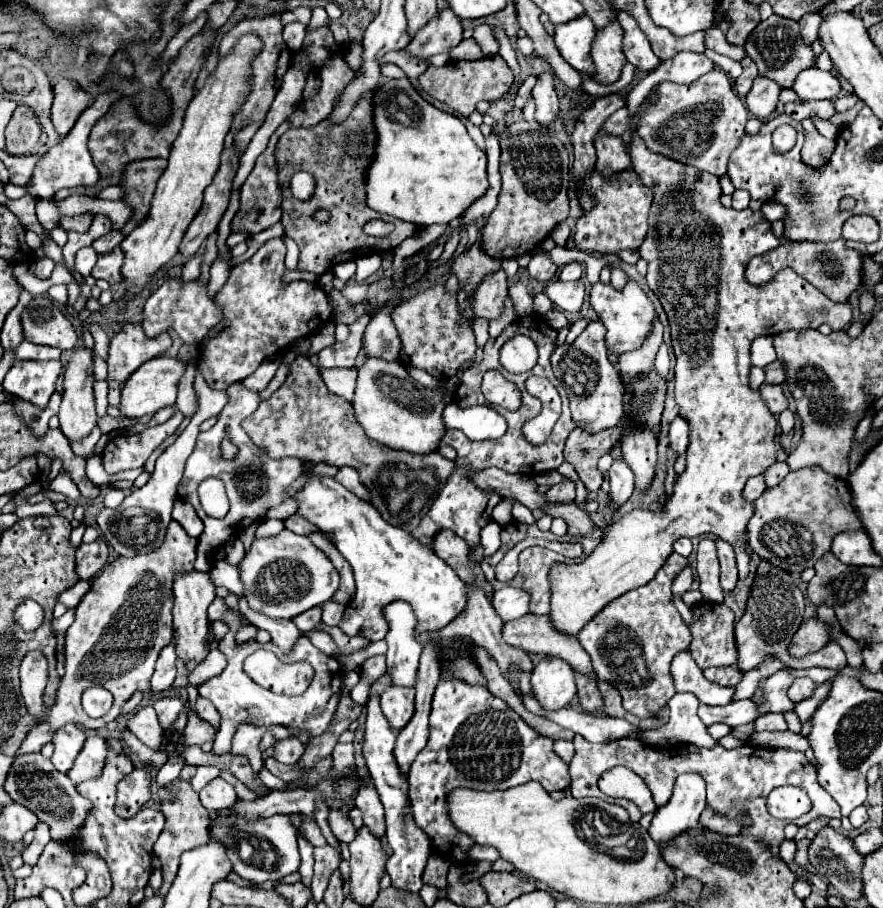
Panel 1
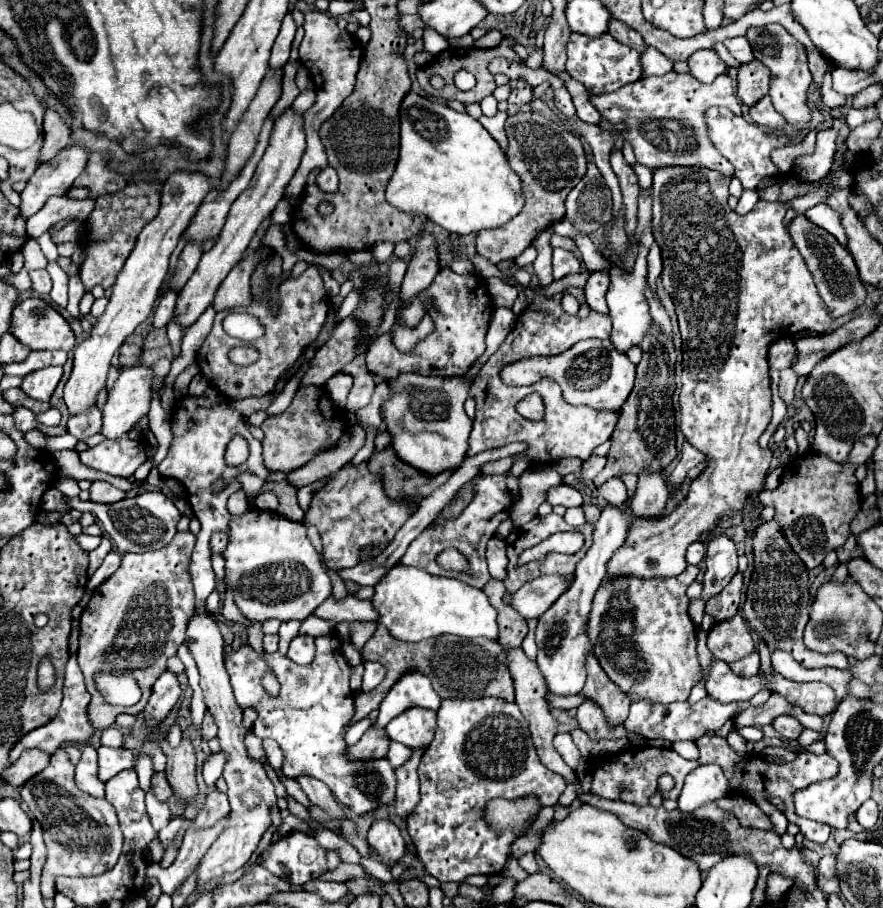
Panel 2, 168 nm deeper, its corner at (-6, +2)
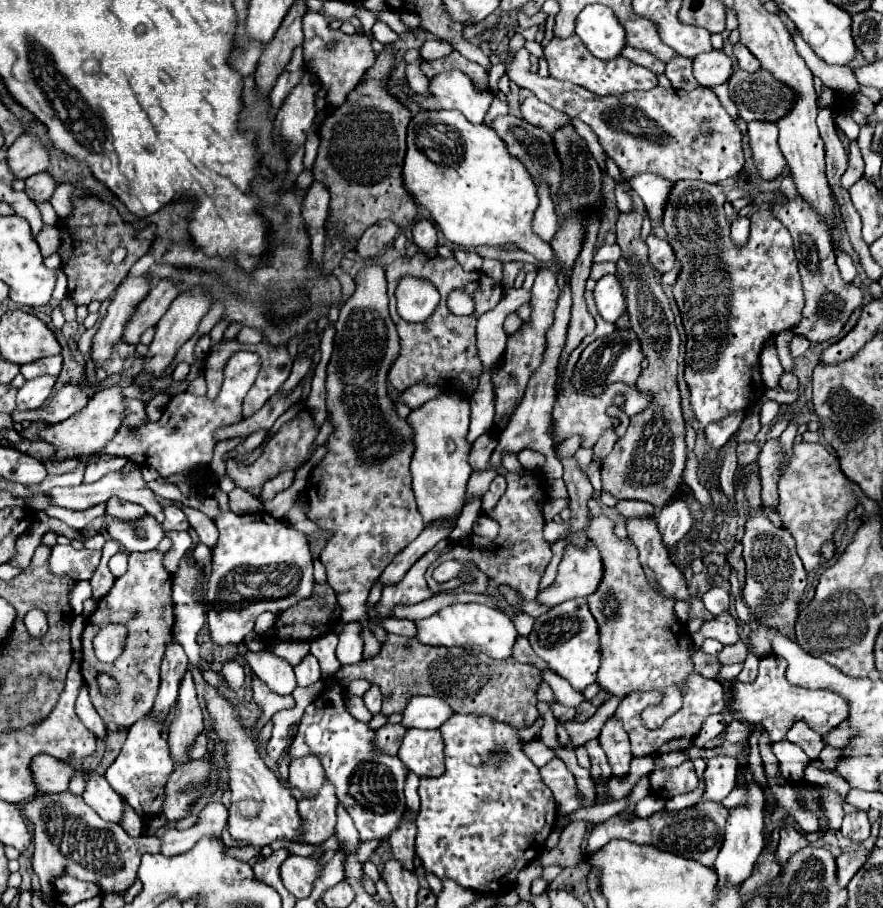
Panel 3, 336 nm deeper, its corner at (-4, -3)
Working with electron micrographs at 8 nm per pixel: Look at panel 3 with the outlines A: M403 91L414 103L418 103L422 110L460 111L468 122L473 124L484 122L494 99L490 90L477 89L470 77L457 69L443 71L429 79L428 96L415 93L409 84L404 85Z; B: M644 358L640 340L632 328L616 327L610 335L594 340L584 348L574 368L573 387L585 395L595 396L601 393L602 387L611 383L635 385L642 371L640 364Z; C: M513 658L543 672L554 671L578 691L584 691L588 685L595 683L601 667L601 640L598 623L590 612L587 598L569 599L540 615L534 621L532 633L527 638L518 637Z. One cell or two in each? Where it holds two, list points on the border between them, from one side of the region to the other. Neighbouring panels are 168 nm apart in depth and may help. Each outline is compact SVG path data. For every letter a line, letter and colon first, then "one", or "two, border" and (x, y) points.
A: one
B: one
C: two, border (527, 637), (531, 648), (550, 669)

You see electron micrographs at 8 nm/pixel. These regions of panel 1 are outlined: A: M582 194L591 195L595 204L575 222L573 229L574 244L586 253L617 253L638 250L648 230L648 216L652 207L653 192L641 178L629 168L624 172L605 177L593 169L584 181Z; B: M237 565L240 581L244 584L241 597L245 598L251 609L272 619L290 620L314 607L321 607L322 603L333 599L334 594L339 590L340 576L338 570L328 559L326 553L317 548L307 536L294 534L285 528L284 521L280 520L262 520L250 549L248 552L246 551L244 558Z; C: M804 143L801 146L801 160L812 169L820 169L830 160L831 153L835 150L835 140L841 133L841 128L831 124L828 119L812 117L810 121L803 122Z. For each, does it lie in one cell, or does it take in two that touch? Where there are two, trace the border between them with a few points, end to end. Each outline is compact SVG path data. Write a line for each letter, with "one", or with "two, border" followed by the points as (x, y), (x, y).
A: one
B: two, border (284, 527), (274, 535), (255, 538)
C: two, border (809, 121), (825, 137), (834, 141)

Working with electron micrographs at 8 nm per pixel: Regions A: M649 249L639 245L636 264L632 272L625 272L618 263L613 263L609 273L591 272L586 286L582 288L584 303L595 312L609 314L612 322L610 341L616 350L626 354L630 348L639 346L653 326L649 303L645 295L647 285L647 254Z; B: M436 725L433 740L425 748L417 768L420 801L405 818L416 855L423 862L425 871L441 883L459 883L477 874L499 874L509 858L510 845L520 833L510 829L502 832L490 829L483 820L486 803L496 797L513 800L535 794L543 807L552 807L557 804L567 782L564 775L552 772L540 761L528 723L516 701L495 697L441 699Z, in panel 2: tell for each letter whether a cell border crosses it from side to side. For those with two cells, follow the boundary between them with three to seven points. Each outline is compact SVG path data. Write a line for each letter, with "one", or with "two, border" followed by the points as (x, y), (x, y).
A: two, border (609, 273), (608, 285), (604, 295), (607, 313)
B: one

